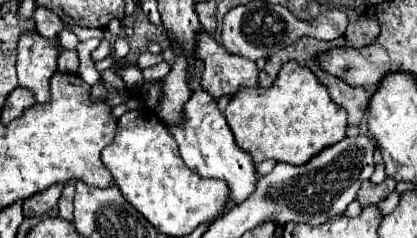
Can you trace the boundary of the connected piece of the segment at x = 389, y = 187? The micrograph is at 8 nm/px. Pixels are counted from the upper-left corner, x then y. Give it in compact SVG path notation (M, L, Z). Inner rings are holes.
M387 178L385 182L381 182L381 184L373 184L373 182L363 182L363 186L361 186L361 190L357 192L357 200L359 200L359 204L363 206L363 208L367 208L367 206L373 206L373 204L379 204L381 200L385 200L393 190L395 190L395 180L391 180L391 178Z

